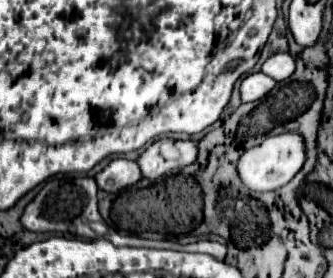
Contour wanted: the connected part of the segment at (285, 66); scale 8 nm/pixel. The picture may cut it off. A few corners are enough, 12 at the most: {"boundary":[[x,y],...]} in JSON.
{"boundary":[[273,54],[261,66],[277,82],[295,72],[291,54]]}

